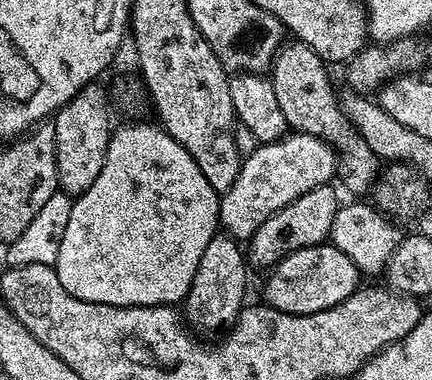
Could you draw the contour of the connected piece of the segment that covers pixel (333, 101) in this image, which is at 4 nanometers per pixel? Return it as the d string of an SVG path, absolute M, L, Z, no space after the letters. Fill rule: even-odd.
M295 39L289 40L281 45L280 52L277 53L270 70L274 96L278 98L278 103L282 107L282 115L286 115L286 123L289 130L305 133L306 135L314 135L318 139L325 141L327 145L331 145L338 154L339 180L344 180L345 187L350 192L356 193L352 195L364 195L360 193L366 192L367 189L369 192L375 186L378 174L382 169L382 162L379 157L374 155L374 151L370 151L366 139L362 139L360 132L353 127L350 119L342 111L338 89L337 86L332 86L332 81L328 78L328 69L329 66L320 58L318 51L314 51L314 47L306 47L306 43Z

